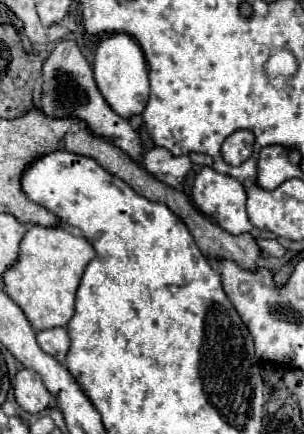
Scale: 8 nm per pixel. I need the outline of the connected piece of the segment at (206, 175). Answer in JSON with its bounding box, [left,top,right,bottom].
[191,166,274,239]

